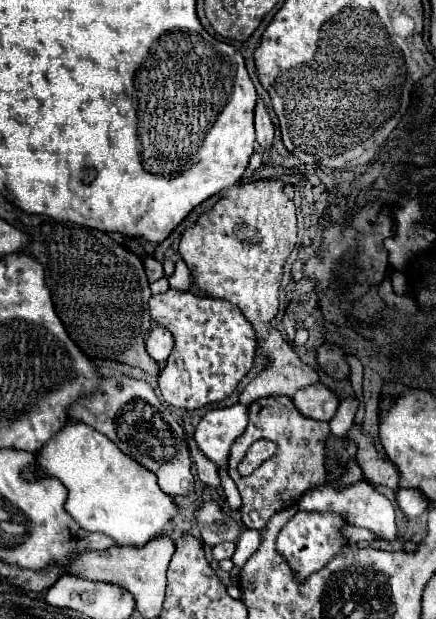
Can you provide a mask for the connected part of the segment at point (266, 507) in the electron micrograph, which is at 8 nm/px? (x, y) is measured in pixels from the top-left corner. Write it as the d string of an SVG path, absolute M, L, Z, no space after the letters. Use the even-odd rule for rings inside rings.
M288 396L260 398L248 406L248 426L244 434L234 440L228 458L228 474L234 478L242 496L240 514L242 522L246 522L248 528L264 528L278 510L294 506L306 490L326 483L327 472L324 463L328 431L328 423L302 416ZM264 438L276 443L277 452L260 468L256 468L254 474L240 476L236 470L238 462L244 458L246 450L256 440Z

